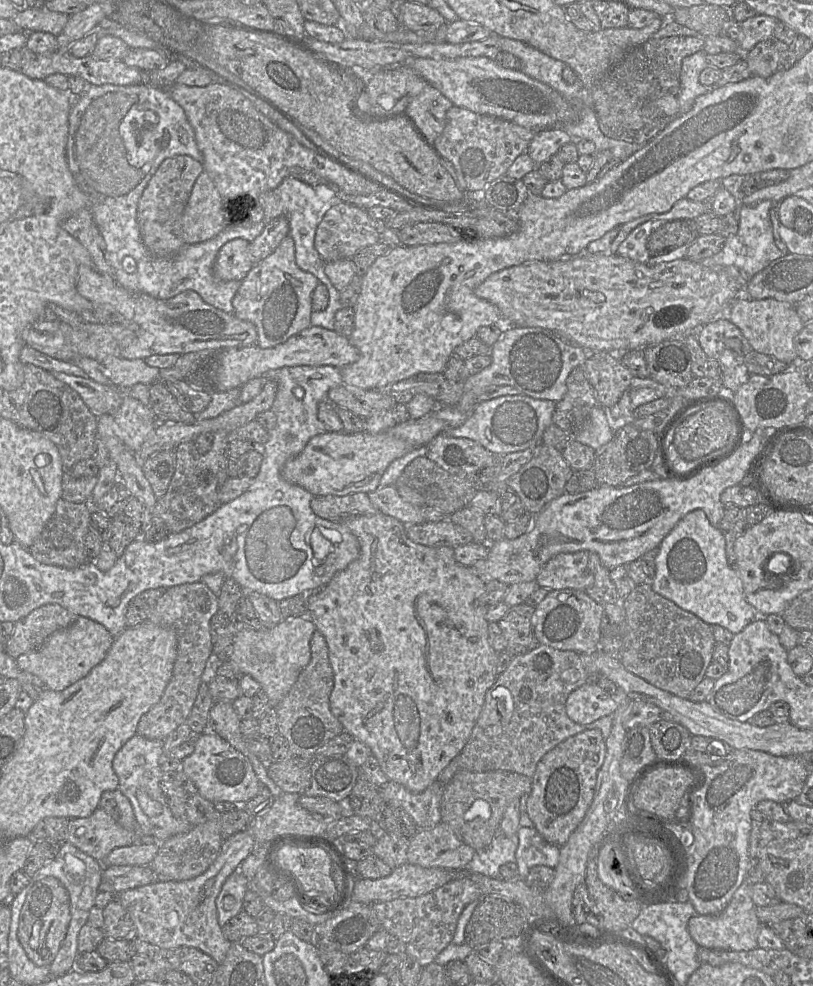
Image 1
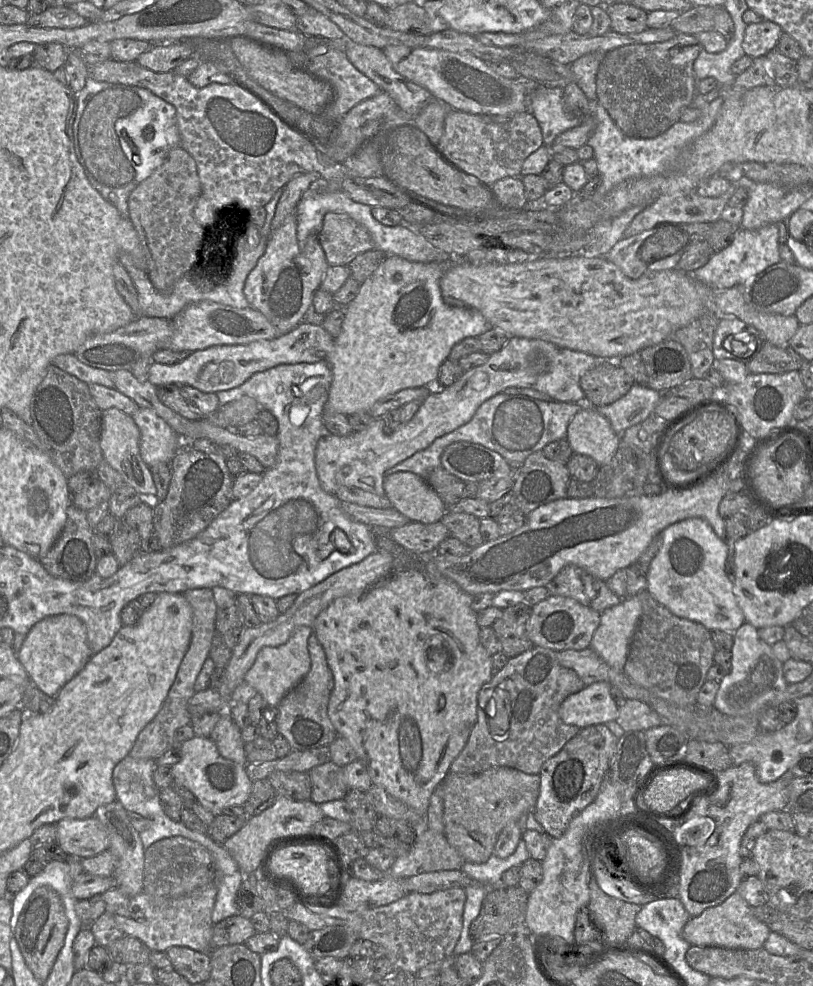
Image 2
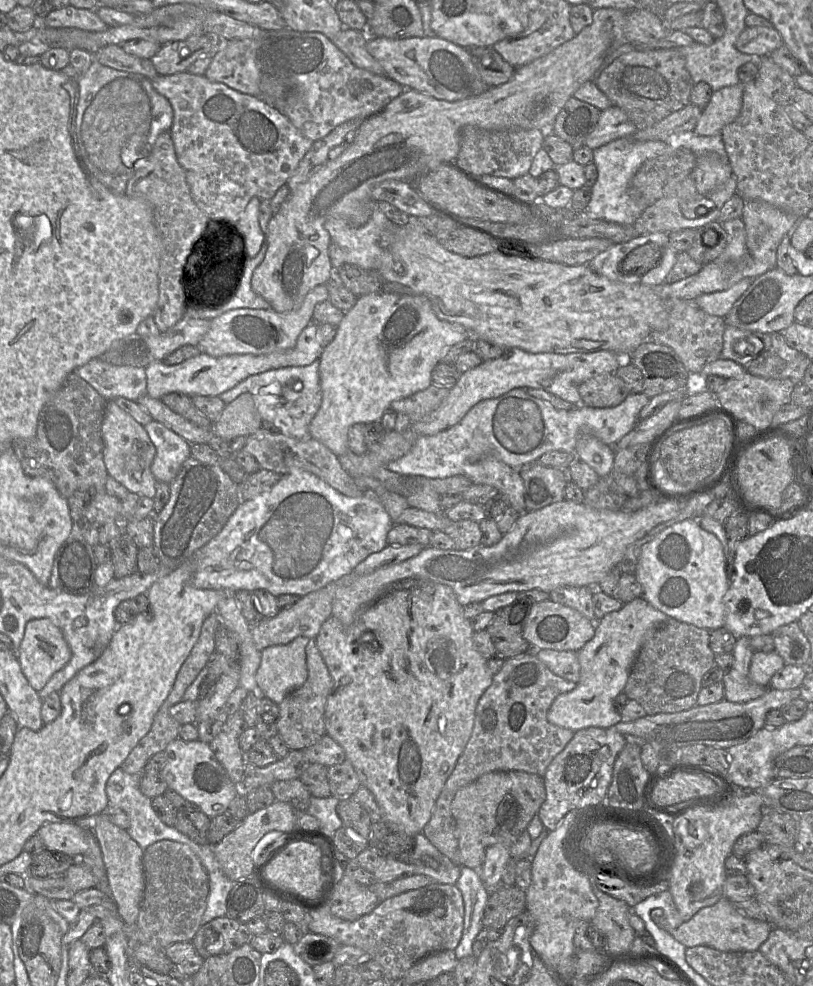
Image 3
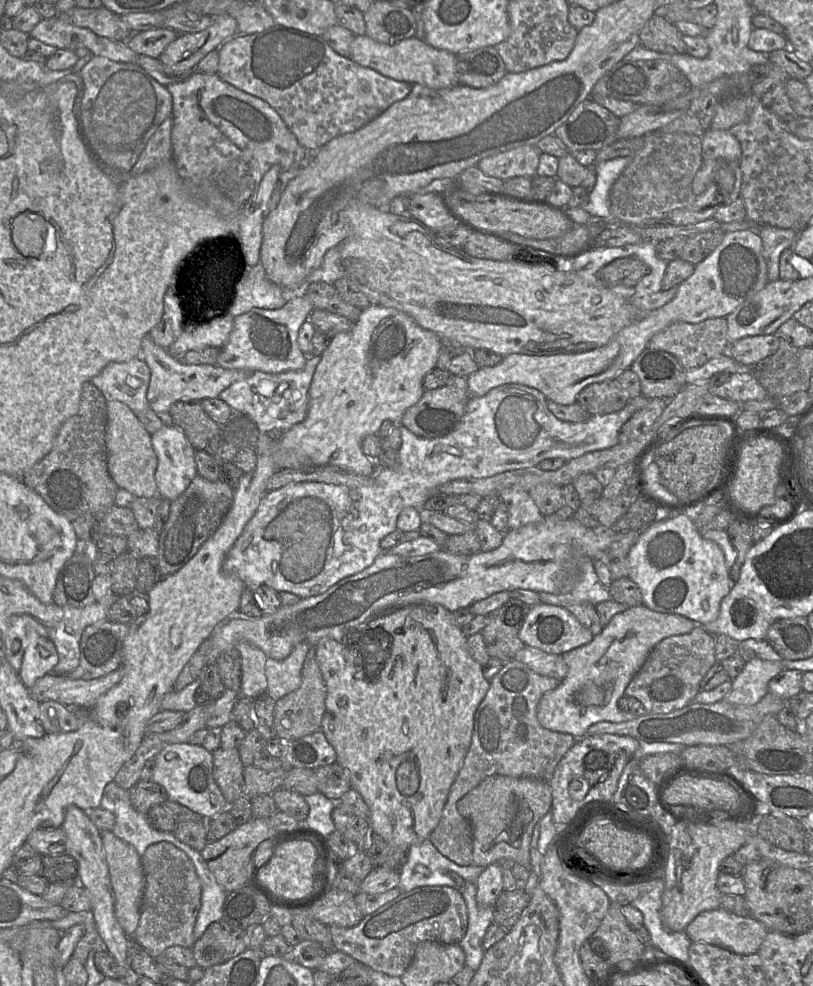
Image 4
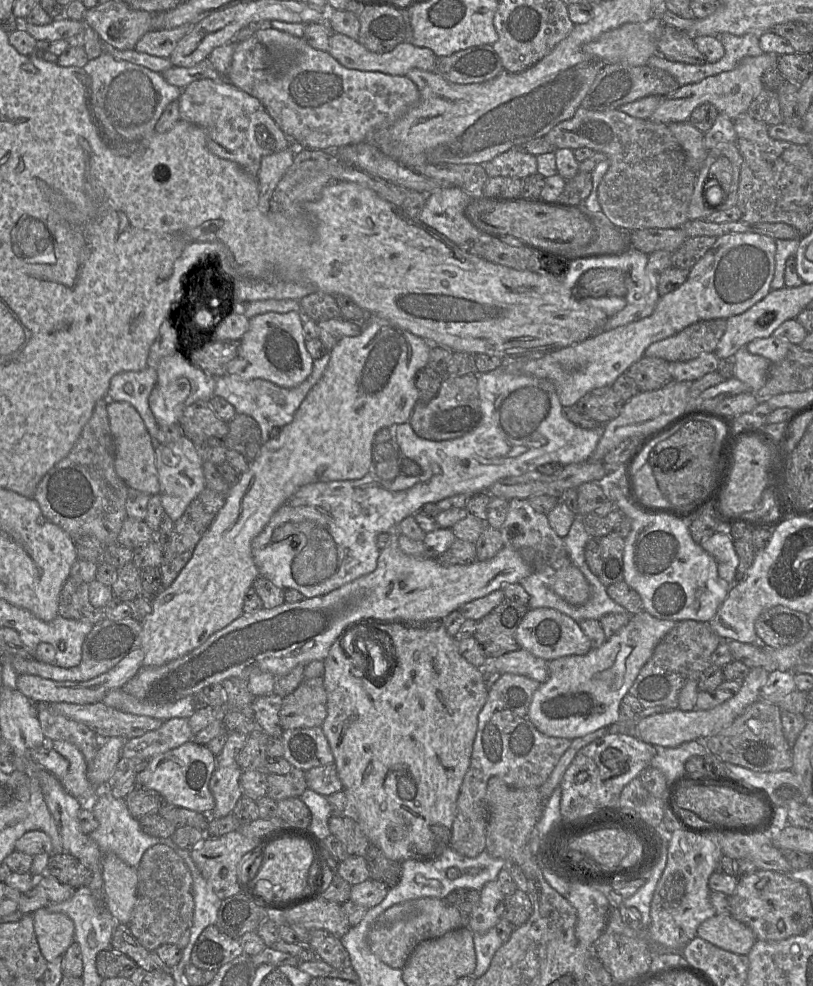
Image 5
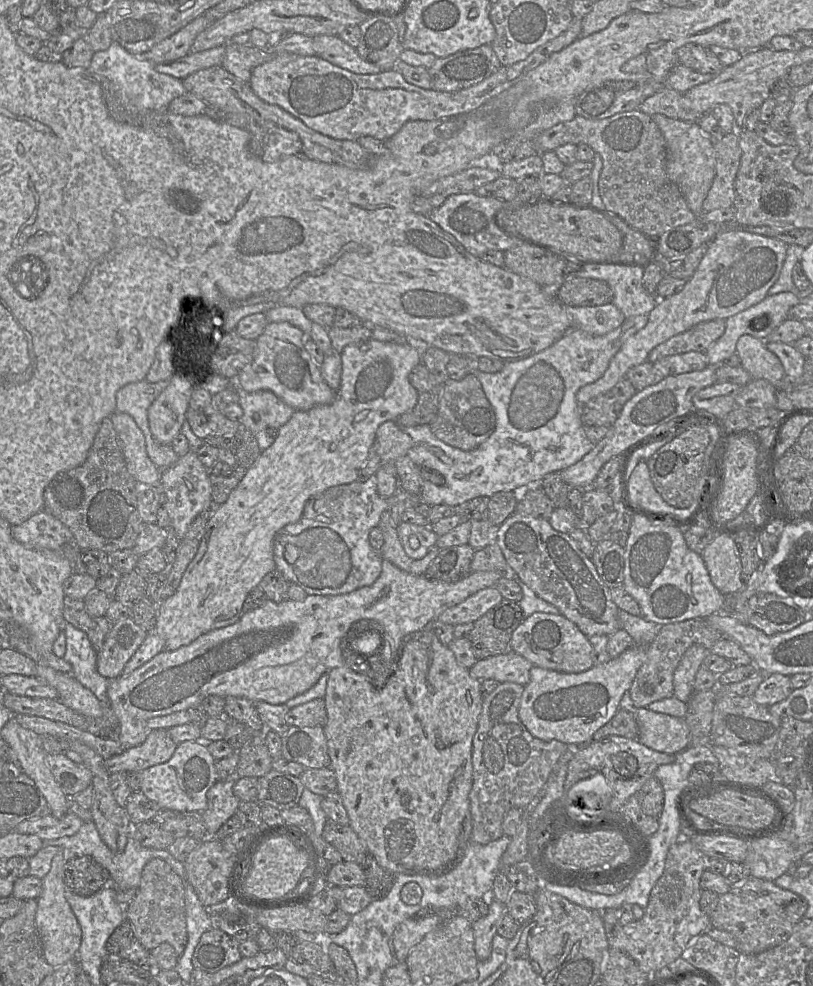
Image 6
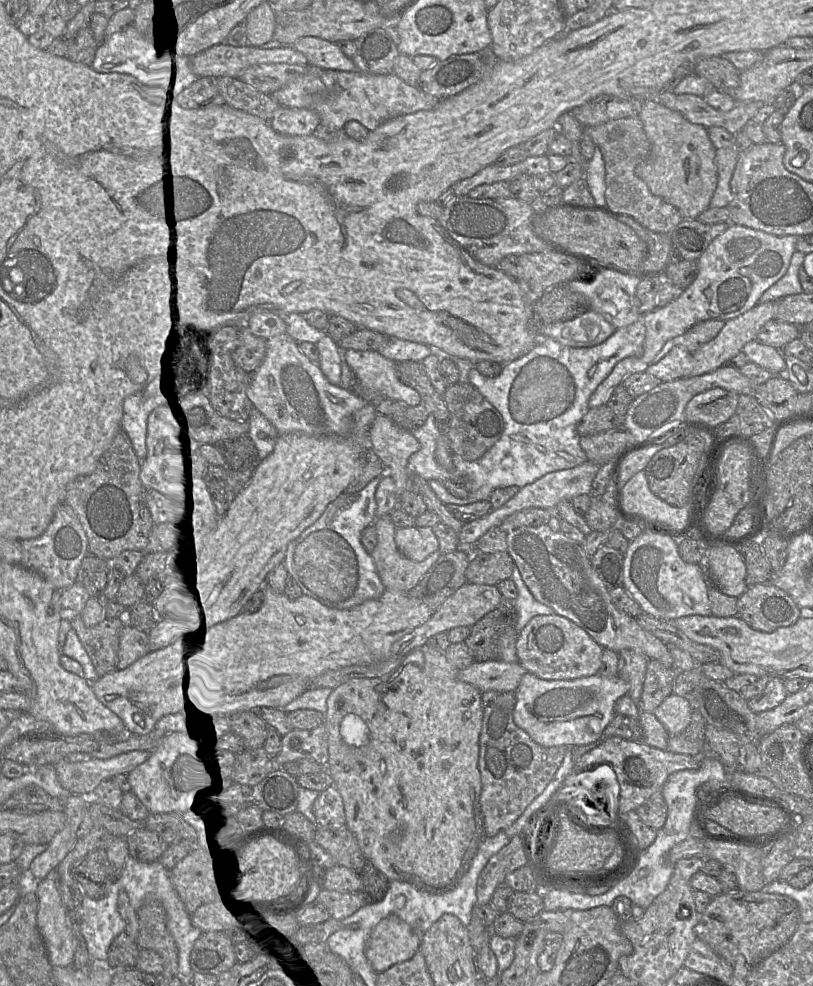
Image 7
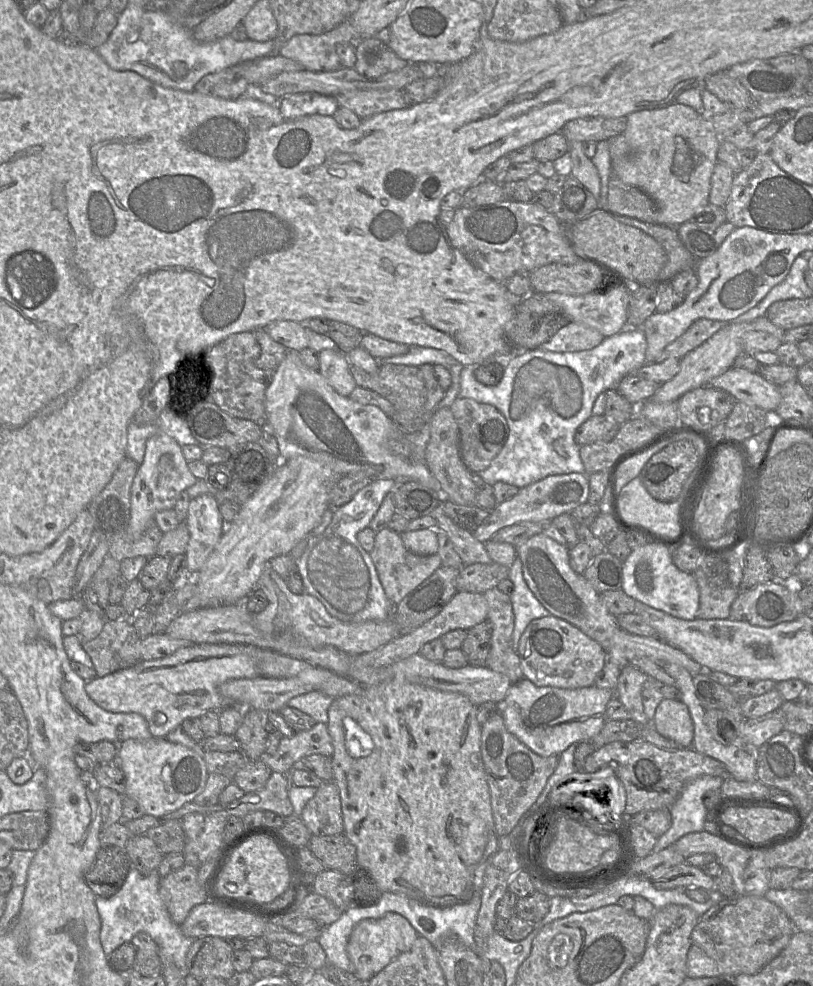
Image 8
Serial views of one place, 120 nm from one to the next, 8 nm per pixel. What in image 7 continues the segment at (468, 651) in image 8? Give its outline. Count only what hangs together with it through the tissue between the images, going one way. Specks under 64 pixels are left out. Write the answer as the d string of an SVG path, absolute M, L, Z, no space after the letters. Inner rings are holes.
M502 598L500 604L483 616L478 622L470 627L470 633L465 639L465 643L476 662L488 660L499 660L500 655L500 637L507 631L515 628L517 622L517 610L514 601Z

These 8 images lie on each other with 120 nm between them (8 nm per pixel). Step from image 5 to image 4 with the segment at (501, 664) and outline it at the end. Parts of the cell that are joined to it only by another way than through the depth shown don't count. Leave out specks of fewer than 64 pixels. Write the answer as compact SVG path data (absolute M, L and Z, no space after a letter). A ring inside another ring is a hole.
M525 645L514 657L534 672L562 681L568 672L563 656L546 653L539 648Z

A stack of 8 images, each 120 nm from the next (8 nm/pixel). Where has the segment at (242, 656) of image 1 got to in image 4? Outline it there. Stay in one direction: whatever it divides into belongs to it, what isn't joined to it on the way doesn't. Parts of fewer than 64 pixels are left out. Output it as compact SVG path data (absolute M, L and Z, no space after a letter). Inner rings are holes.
M300 642L283 660L267 658L265 664L266 695L277 701L300 687L303 664L310 647L308 643Z

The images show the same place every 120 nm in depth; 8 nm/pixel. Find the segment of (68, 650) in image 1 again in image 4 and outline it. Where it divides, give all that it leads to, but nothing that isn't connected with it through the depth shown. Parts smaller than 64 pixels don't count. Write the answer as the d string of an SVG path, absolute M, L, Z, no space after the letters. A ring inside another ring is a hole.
M35 630L27 631L27 639L28 645L23 655L19 677L29 689L39 678L52 672L59 658L54 643Z

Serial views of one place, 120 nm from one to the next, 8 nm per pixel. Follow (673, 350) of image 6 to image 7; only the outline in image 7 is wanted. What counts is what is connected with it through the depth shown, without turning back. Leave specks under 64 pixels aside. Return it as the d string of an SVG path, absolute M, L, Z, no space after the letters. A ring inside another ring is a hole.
M705 320L695 324L683 335L667 341L654 362L661 360L674 347L684 347L690 353L694 353L701 346L714 339L724 324L725 321L722 320Z

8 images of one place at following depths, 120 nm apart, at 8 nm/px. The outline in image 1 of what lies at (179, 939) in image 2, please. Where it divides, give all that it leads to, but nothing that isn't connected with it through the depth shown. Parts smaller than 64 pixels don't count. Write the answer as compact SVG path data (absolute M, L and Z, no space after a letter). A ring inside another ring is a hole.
M248 828L223 840L219 854L207 870L185 881L156 881L117 894L133 924L134 935L168 951L181 946L194 947L221 964L232 943L225 938L218 922L216 899L230 875L254 850L256 842Z

